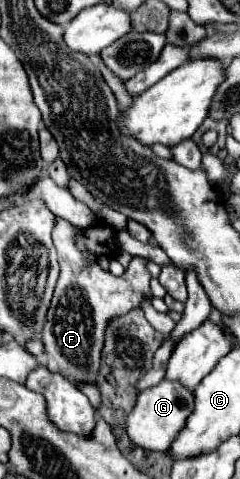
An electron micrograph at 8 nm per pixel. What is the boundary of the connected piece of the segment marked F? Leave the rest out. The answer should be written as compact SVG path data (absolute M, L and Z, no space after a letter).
M59 218L55 232L53 232L53 240L55 240L55 248L57 248L57 254L59 254L61 274L59 274L59 280L57 280L57 286L55 286L53 300L51 300L49 310L47 310L47 322L43 326L41 340L43 340L43 346L45 346L45 354L47 354L47 368L51 372L59 372L61 376L65 376L67 380L71 380L75 384L97 384L97 376L99 376L99 368L101 368L101 348L103 348L103 342L105 342L105 328L109 326L109 322L113 318L125 316L131 310L141 308L143 298L149 298L149 300L153 298L151 288L149 288L151 276L145 268L149 264L149 260L135 256L133 262L129 264L127 272L117 278L111 272L101 270L99 264L85 266L85 256L75 248L73 238L75 238L73 224Z

